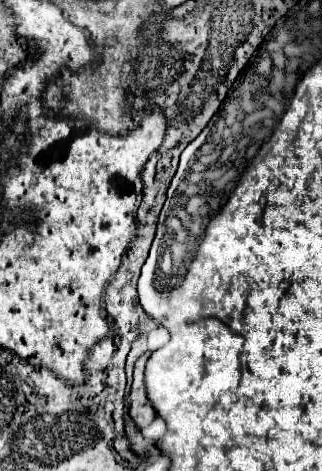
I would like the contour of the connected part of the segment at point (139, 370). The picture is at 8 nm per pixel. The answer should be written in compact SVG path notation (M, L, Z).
M151 350L141 354L139 360L135 362L133 386L131 386L131 396L129 396L129 402L131 402L129 414L131 414L131 418L133 418L133 422L137 424L139 430L147 428L157 418L157 412L147 398L147 388L145 388L145 382L143 382L143 370L145 370L145 362L147 362L149 356L151 356Z

